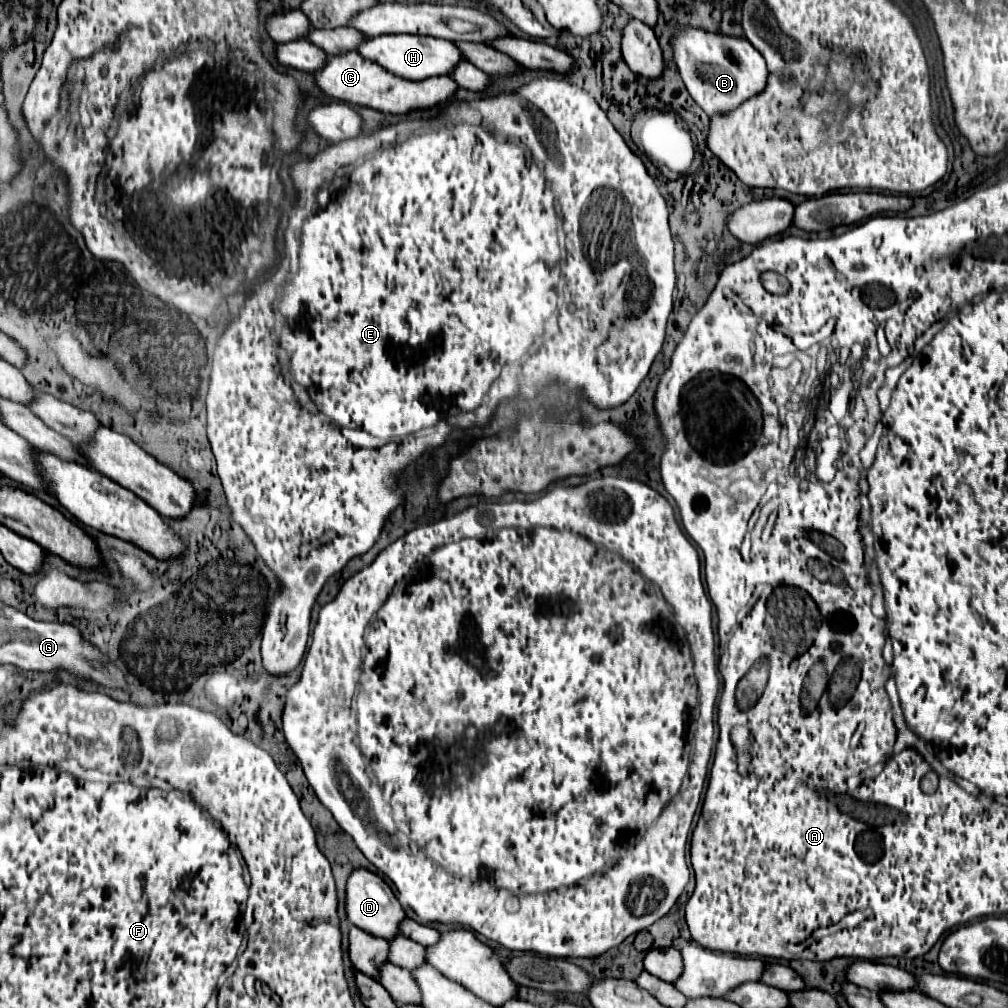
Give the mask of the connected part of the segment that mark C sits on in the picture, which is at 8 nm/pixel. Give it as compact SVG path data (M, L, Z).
M357 52L329 56L325 60L325 66L313 72L313 78L317 88L325 96L331 96L355 106L367 106L379 112L389 112L389 114L405 114L417 108L431 108L439 102L445 102L457 90L457 84L447 76L433 76L419 82L403 80L399 76L389 74L387 70L383 70L379 64L371 60L363 60Z

